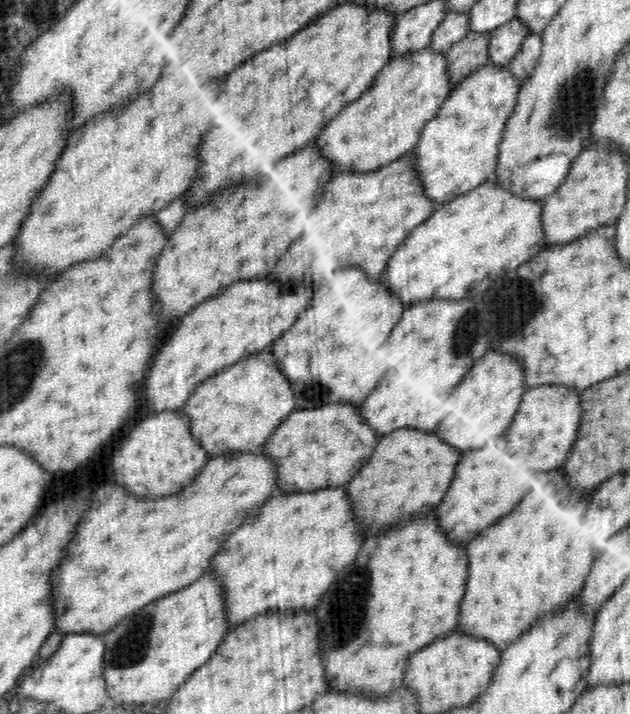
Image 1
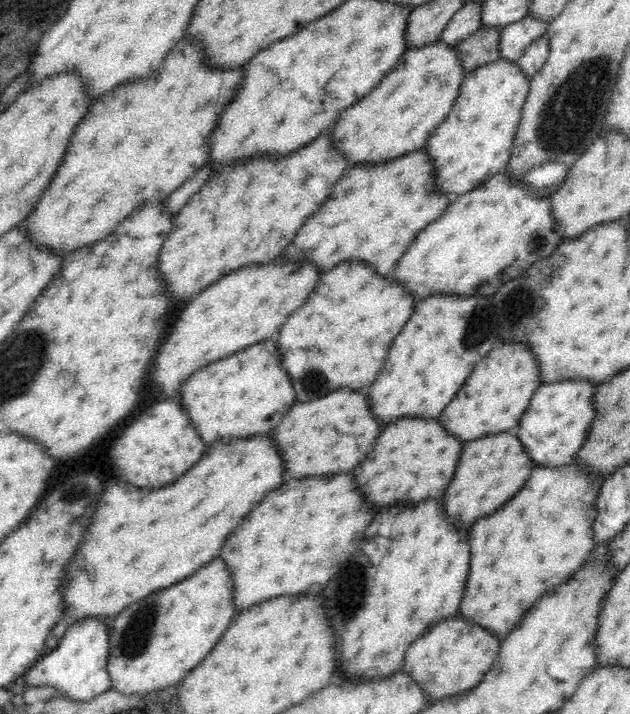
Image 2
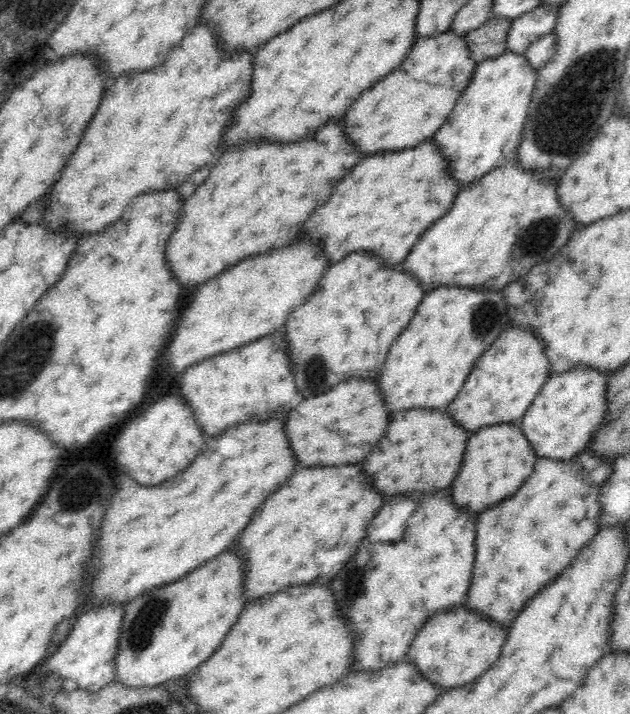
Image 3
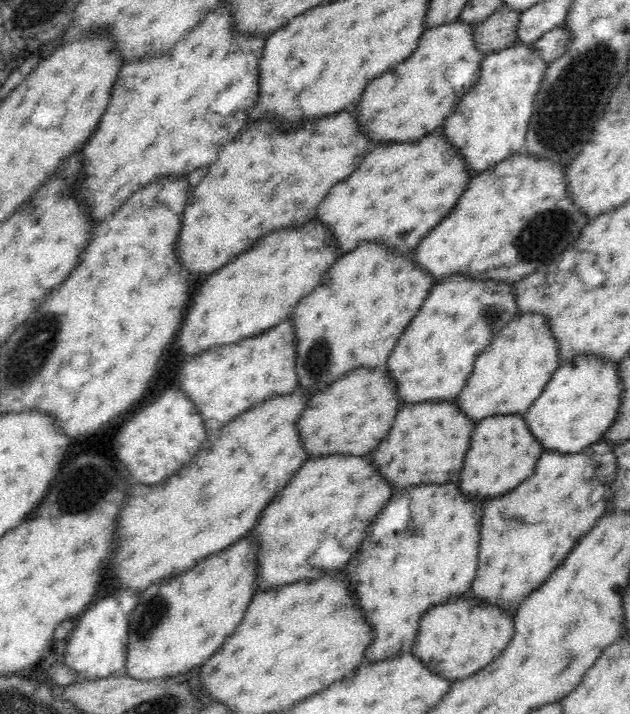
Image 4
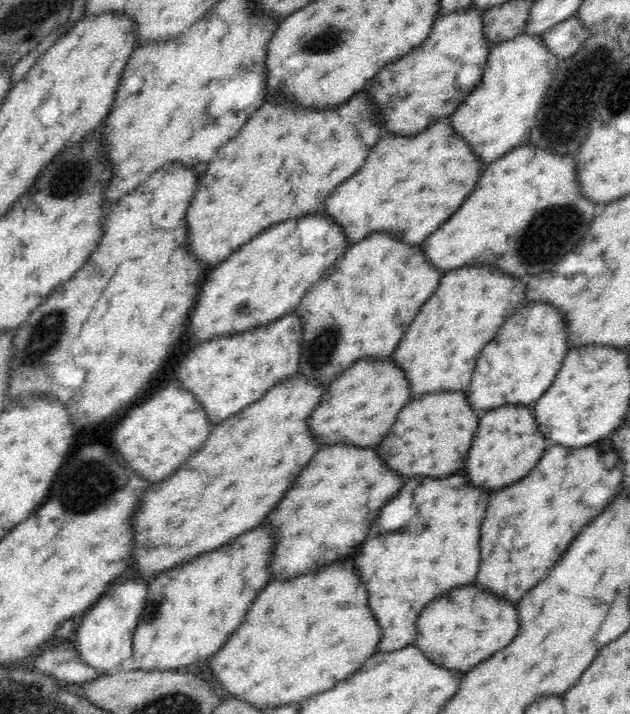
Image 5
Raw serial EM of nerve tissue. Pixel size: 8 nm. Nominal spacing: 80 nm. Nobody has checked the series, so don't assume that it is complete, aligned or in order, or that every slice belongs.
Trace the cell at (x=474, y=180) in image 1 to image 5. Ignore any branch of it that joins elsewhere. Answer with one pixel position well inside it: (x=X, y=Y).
(x=496, y=118)

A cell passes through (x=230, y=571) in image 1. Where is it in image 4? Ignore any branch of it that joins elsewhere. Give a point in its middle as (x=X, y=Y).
(x=336, y=497)

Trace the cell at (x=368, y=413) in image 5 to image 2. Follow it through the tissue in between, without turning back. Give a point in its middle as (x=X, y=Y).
(x=327, y=437)

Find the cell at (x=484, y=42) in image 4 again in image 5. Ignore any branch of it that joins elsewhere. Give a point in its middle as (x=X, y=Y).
(x=509, y=20)

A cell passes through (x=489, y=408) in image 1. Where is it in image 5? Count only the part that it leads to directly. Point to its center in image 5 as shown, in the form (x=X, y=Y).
(x=519, y=365)

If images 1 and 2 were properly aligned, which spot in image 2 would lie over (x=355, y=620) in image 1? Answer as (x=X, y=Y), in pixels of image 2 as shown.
(x=352, y=616)

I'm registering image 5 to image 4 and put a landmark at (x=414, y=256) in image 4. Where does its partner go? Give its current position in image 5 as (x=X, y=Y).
(x=414, y=256)

